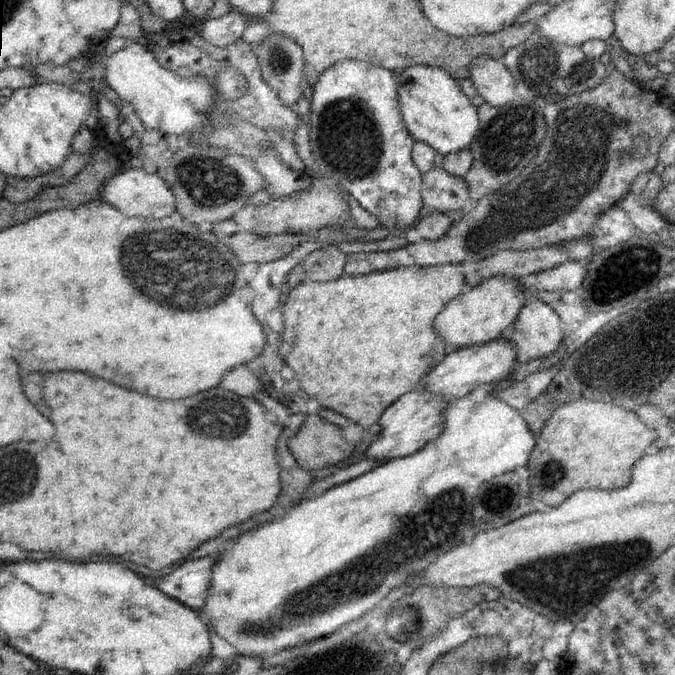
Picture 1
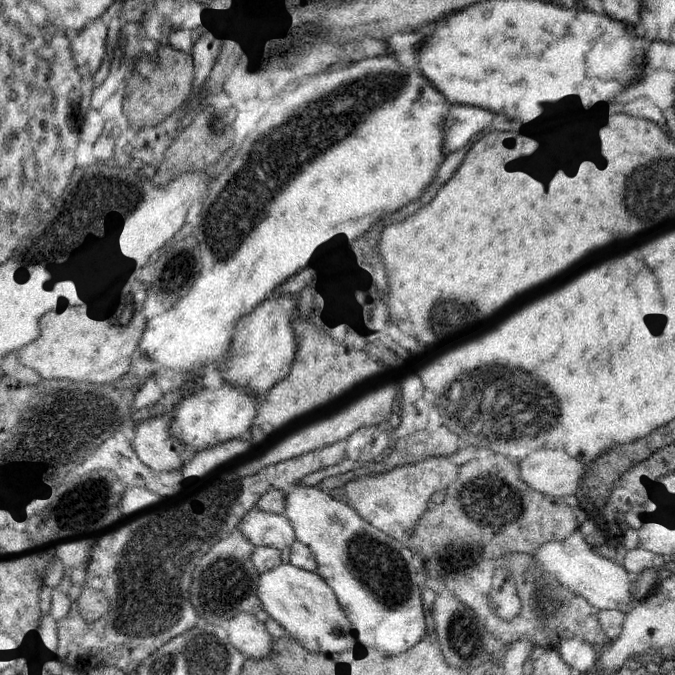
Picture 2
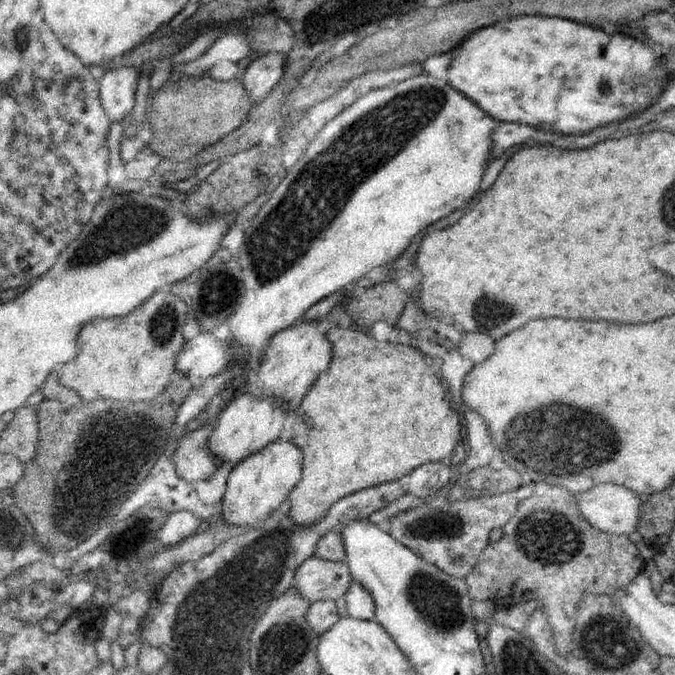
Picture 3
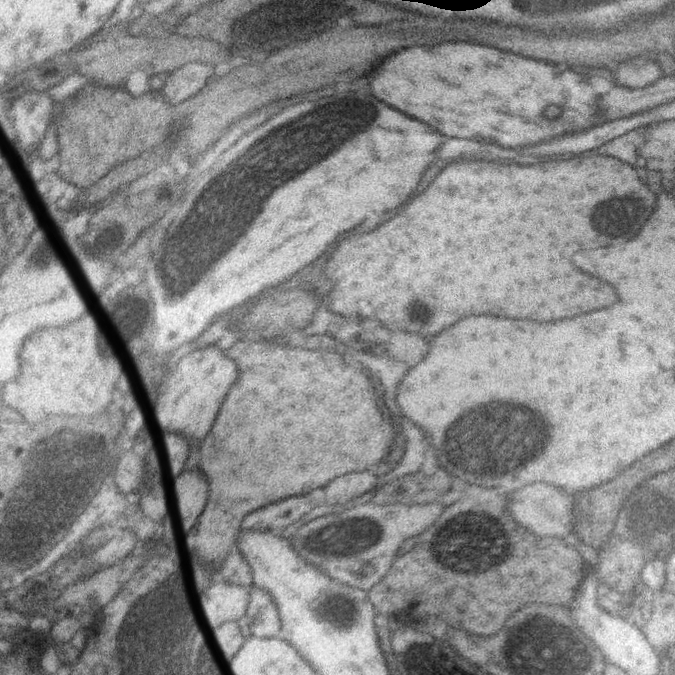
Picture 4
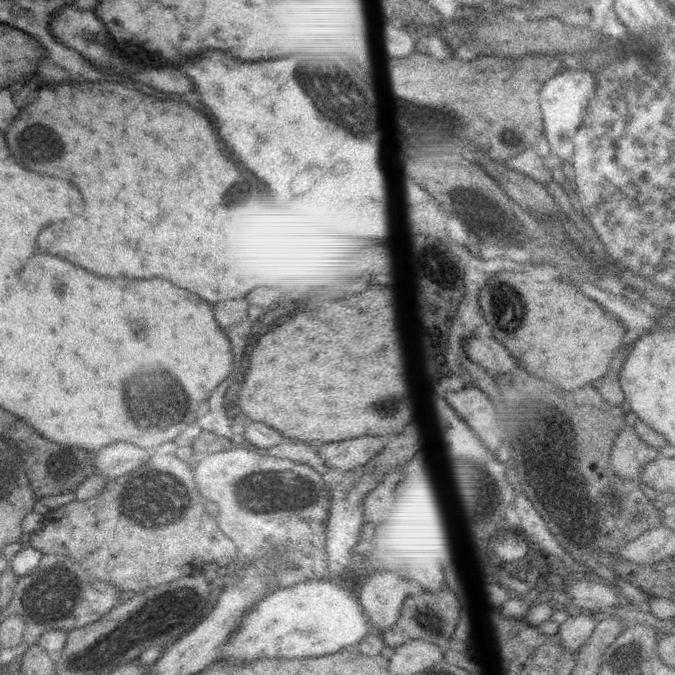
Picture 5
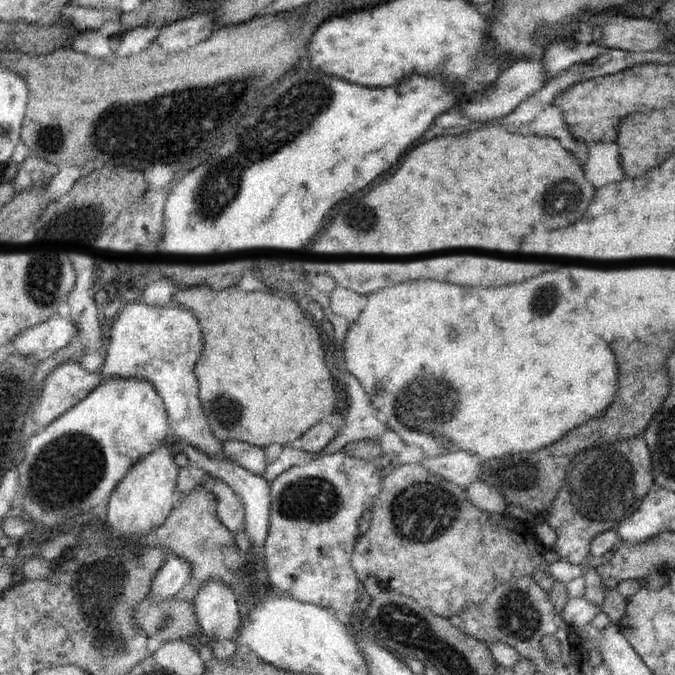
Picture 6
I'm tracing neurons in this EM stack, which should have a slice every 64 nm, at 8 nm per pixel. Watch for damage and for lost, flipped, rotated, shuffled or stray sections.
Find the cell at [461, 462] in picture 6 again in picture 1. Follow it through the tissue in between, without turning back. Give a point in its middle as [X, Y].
[138, 192]

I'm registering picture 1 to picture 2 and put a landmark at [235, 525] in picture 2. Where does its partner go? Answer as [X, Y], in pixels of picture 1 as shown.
[479, 200]

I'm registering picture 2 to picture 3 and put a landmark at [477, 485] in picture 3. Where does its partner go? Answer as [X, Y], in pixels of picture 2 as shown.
[411, 448]

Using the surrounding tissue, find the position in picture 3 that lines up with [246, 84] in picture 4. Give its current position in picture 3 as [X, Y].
[327, 71]

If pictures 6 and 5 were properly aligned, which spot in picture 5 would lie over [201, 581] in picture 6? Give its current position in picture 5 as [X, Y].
[401, 580]

